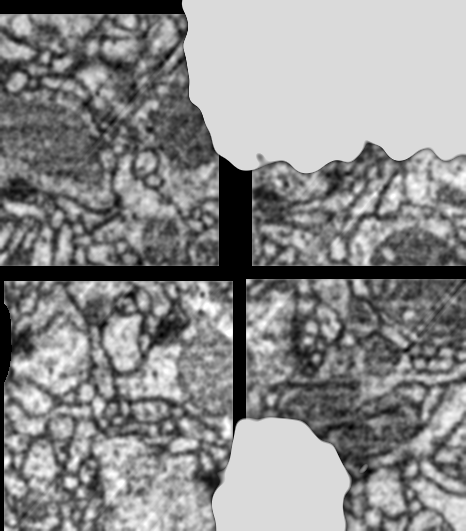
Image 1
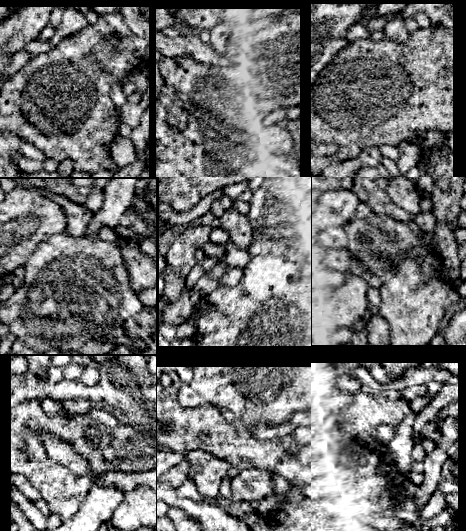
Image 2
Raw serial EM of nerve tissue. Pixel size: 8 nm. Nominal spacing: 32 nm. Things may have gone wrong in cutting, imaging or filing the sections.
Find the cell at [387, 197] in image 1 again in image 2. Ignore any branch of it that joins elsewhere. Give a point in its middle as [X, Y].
[79, 215]

